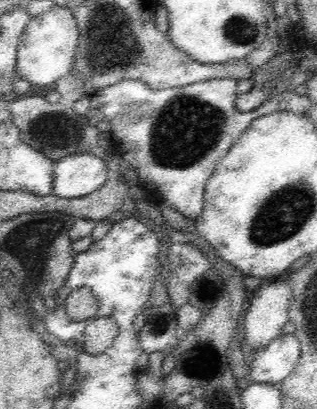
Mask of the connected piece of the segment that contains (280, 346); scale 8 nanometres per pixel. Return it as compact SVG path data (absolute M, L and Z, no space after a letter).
M294 333L280 334L276 337L272 344L265 349L254 352L254 360L250 363L249 374L250 379L254 383L270 384L280 388L284 379L292 373L293 369L298 365L301 355L301 346L298 337Z

